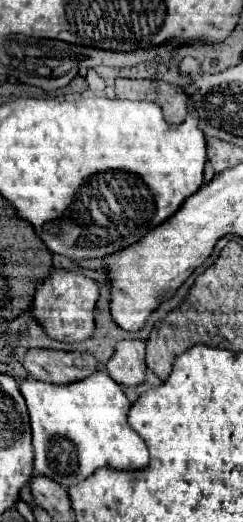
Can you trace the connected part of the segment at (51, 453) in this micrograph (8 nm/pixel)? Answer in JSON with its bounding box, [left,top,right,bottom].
[19,372,147,488]

